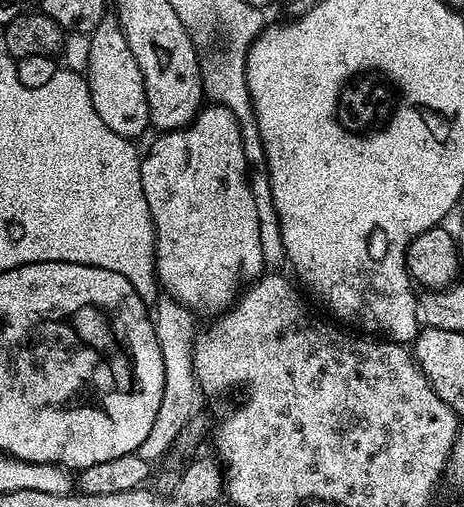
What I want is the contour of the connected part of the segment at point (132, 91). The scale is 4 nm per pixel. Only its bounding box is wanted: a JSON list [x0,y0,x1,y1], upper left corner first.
[85,21,151,140]

